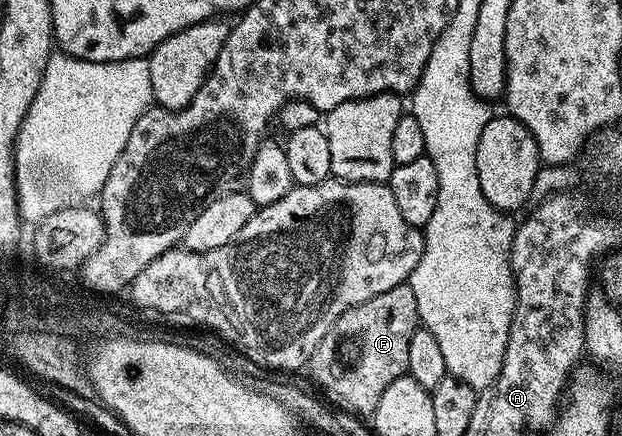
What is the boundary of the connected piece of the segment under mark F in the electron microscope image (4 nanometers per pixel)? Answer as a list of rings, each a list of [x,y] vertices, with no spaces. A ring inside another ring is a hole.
[[[407,283],[398,287],[390,287],[390,291],[382,291],[382,295],[374,295],[374,299],[366,299],[366,303],[358,303],[354,307],[350,307],[342,315],[338,315],[338,319],[334,323],[334,327],[330,327],[330,331],[326,331],[326,335],[322,335],[322,343],[318,343],[318,347],[312,352],[310,362],[310,370],[312,369],[312,377],[317,381],[319,392],[337,409],[344,409],[348,413],[355,413],[361,419],[371,418],[378,407],[378,401],[382,399],[382,391],[386,391],[386,387],[394,379],[405,376],[408,372],[408,364],[410,363],[410,335],[414,335],[414,331],[420,325],[420,316],[418,315],[418,303],[414,303],[414,291]]]

